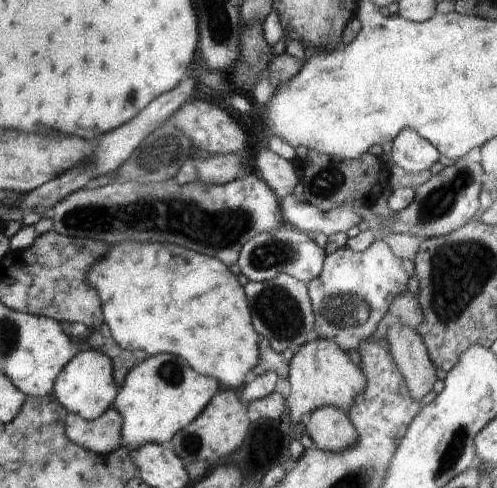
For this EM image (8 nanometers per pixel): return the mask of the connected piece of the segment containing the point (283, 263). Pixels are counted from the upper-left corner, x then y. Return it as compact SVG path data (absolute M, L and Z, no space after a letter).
M284 224L272 232L256 234L252 240L248 240L240 250L237 264L250 281L266 282L280 273L286 273L300 282L308 283L320 274L326 255L325 249L314 241L313 235Z

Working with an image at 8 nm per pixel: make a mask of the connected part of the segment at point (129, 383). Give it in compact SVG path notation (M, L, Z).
M149 355L128 372L113 402L122 416L122 445L131 452L146 442L170 445L172 437L200 415L222 389L216 378L198 374L180 356Z

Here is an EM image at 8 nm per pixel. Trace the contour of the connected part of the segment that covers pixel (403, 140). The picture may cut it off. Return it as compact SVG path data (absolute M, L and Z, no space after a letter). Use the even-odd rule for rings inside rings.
M406 128L394 138L389 154L391 155L389 165L396 164L408 174L424 172L440 158L438 148L410 128Z

